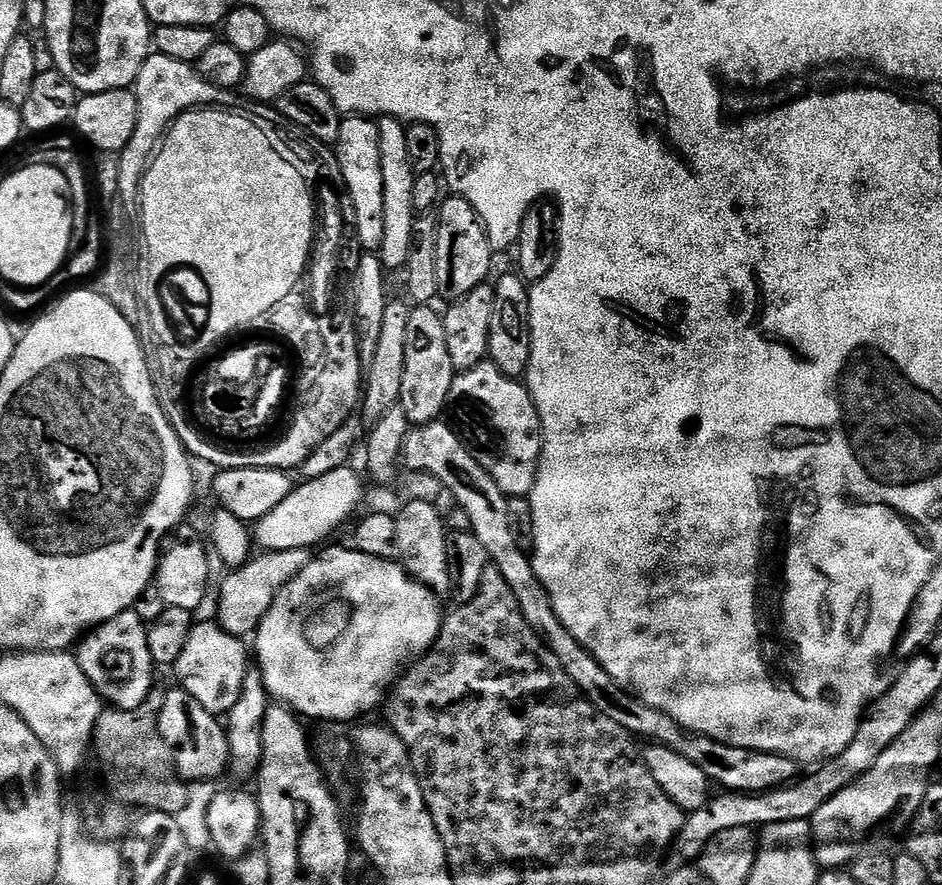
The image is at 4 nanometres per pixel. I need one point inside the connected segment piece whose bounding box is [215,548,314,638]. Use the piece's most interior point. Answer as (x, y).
(246, 593)

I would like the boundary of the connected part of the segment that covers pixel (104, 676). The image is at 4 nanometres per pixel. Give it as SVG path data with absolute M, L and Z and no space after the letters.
M135 610L118 614L105 624L95 625L79 641L74 655L82 666L82 674L90 678L101 701L107 702L113 708L134 710L142 706L142 702L152 692L154 665L150 658L148 629L138 618Z

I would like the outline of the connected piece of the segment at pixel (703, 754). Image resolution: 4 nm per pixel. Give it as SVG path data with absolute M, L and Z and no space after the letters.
M447 423L421 424L413 427L404 440L404 449L400 451L403 467L410 472L425 472L438 478L441 489L448 492L460 503L464 516L468 519L467 527L482 542L482 550L486 550L491 567L502 574L506 586L512 591L512 600L517 610L526 618L528 629L541 641L548 643L554 659L560 663L568 680L577 688L583 699L597 708L602 715L610 718L625 733L633 732L636 736L648 740L653 745L661 744L670 750L688 758L706 774L706 778L720 790L729 792L769 792L791 784L798 776L798 765L795 760L779 756L773 752L751 752L748 748L739 748L729 744L719 744L705 736L689 734L679 728L665 712L658 712L643 704L635 696L625 692L602 670L597 660L562 626L558 614L554 614L554 606L550 602L548 592L542 586L538 574L534 574L534 566L529 553L524 552L514 542L514 534L510 534L510 524L506 522L506 506L508 500L498 490L494 478L478 466L478 462L468 452L468 448L456 437L455 430Z

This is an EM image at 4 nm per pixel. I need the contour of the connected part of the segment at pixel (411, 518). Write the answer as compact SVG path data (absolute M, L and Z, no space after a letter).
M413 500L404 502L400 512L395 513L395 559L411 580L426 586L434 593L448 594L452 590L450 566L446 558L450 532L449 529L444 529L444 520L440 517L438 509L436 504L430 502L414 502Z

